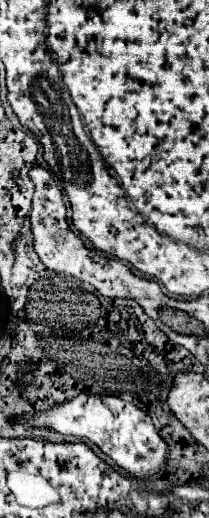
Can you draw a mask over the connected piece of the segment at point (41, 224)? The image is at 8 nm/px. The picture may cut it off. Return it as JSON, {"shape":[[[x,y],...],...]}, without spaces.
{"shape":[[[34,167],[30,171],[30,179],[36,185],[34,199],[32,199],[34,249],[36,249],[38,257],[42,259],[42,263],[50,271],[56,271],[56,273],[64,273],[64,275],[72,275],[76,279],[82,279],[82,281],[94,285],[104,297],[112,297],[112,299],[116,297],[116,291],[128,291],[132,297],[140,297],[140,291],[160,291],[158,283],[134,275],[118,259],[106,257],[100,251],[92,251],[92,249],[88,249],[82,243],[82,239],[66,223],[66,207],[64,207],[64,201],[62,201],[62,191],[54,183],[54,179],[52,179],[52,175],[48,171],[44,171],[42,167]]]}

